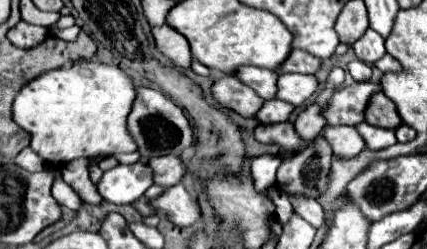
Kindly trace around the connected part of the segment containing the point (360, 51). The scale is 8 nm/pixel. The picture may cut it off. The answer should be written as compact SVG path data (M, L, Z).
M369 27L365 31L365 35L353 43L353 51L359 61L373 65L377 59L381 59L385 55L385 39L379 37L377 31L373 31Z

